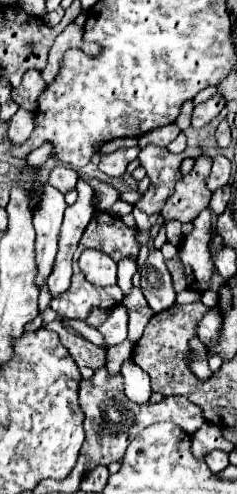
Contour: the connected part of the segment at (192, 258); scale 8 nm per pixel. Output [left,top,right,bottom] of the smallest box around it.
[180,207,214,293]

